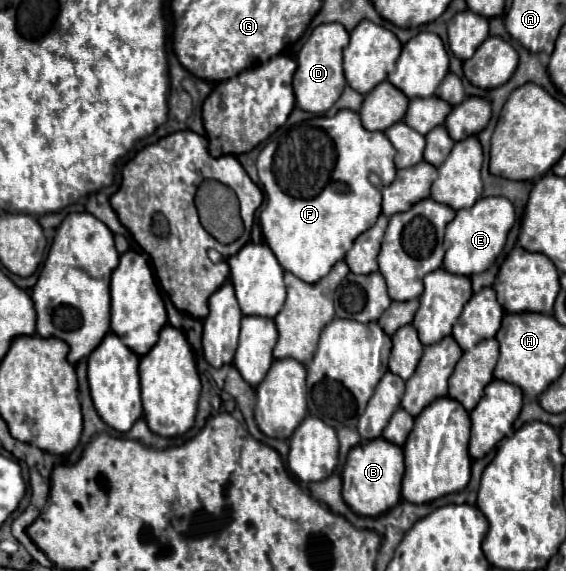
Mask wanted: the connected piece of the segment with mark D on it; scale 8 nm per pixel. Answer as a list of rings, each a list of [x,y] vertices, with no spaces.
[[[322,24],[316,26],[302,46],[298,54],[298,70],[294,74],[294,94],[296,94],[296,106],[308,112],[326,112],[332,108],[332,104],[340,98],[346,78],[342,70],[342,50],[348,44],[348,32],[344,26],[334,24]]]

